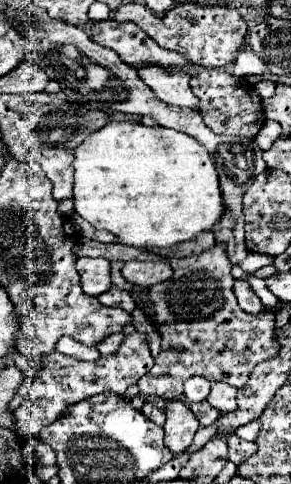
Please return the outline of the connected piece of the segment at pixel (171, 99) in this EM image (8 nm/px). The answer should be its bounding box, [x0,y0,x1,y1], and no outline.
[138,67,198,111]

